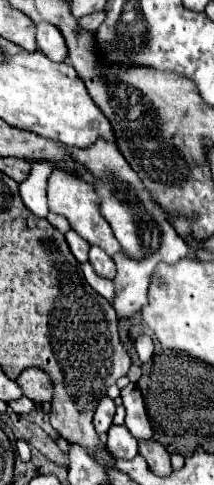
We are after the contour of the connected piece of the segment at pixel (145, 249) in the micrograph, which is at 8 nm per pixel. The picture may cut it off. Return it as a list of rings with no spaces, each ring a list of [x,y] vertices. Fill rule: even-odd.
[[[98,140],[94,146],[90,148],[74,148],[72,156],[86,166],[86,170],[94,176],[92,188],[96,190],[96,194],[102,200],[102,216],[108,220],[108,224],[112,226],[112,232],[116,236],[116,240],[122,244],[122,254],[114,254],[114,264],[118,266],[118,274],[114,278],[114,298],[112,298],[112,306],[118,314],[118,318],[132,318],[136,312],[142,310],[142,306],[146,306],[148,302],[148,284],[150,284],[150,274],[154,272],[154,268],[164,262],[164,264],[176,264],[178,260],[186,258],[188,254],[188,246],[186,242],[178,236],[178,232],[168,224],[166,214],[150,200],[150,192],[146,190],[146,186],[140,182],[138,174],[134,174],[134,170],[130,168],[130,164],[126,162],[126,158],[122,158],[120,150],[104,140]]]

